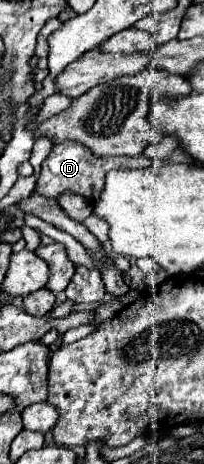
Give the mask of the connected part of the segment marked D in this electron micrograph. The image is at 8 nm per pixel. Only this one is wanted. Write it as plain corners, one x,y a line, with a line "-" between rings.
65,141
55,145
51,155
45,159
35,191
45,197
57,197
65,191
79,193
89,203
93,203
97,201
97,197
101,197
101,189
105,187
105,175
111,169
131,169
131,167
149,167
149,165
151,161
141,161
141,157
95,157
84,145
75,141

